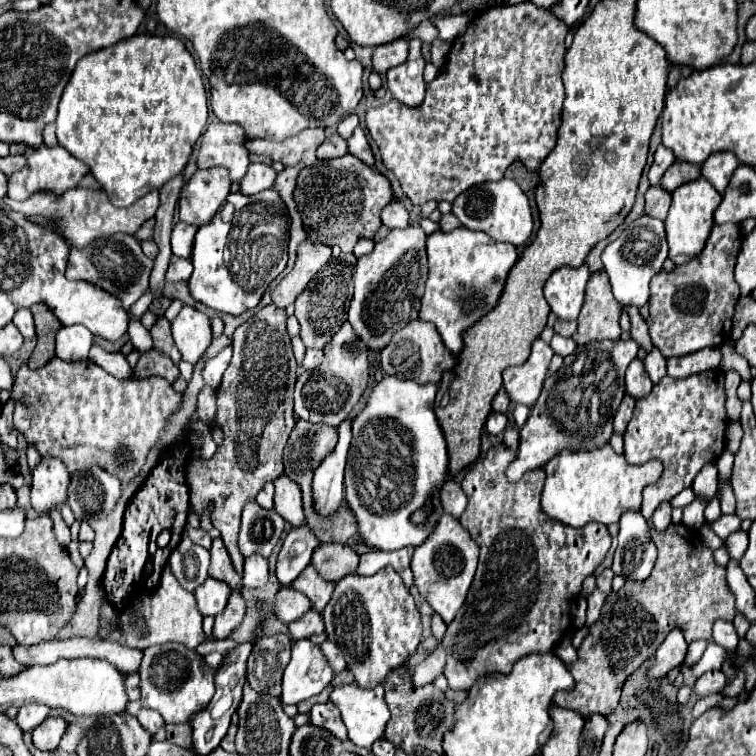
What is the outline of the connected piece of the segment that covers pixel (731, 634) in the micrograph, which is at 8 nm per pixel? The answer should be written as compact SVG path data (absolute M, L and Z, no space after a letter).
M716 620L716 622L714 622L712 638L714 638L714 642L718 642L720 646L730 648L730 650L734 650L734 648L738 646L738 642L740 642L734 624L728 622L728 620Z

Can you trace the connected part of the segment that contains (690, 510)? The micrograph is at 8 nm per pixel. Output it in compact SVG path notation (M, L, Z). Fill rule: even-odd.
M694 500L692 504L688 504L688 506L684 508L684 518L682 518L682 522L686 522L686 526L690 526L692 530L698 530L698 528L706 522L706 518L704 518L704 508L706 508L706 502Z

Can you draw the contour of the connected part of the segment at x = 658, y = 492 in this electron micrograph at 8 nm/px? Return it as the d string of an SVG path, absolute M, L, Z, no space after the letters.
M710 370L690 378L664 376L654 384L646 398L636 402L632 420L624 432L624 456L630 464L644 464L660 458L664 464L662 478L644 490L642 514L650 518L660 502L672 500L684 488L690 488L704 464L716 462L726 446L726 392L724 370Z

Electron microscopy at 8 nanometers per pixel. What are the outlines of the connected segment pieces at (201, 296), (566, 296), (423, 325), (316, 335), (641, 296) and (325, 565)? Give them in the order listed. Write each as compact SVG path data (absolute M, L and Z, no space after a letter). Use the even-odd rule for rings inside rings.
M194 266L190 276L190 294L214 308L216 312L242 314L252 310L260 298L258 294L246 294L242 286L234 286L236 274L230 274L230 266Z
M586 264L572 268L560 268L546 280L544 296L552 312L562 320L576 320L584 302L586 284L590 280L590 270Z
M414 320L406 328L398 330L398 334L394 334L390 344L382 348L380 364L388 376L410 378L410 380L418 380L420 384L426 384L426 382L438 384L442 378L442 372L454 368L456 356L450 350L446 350L434 324L424 322L424 320Z
M340 254L338 258L330 258L330 262L318 272L318 278L310 280L310 286L296 298L296 318L300 322L300 334L302 340L308 348L324 348L326 342L334 336L334 332L346 322L350 298L352 298L352 276L354 276L354 266L356 266L356 256L354 254Z
M646 214L638 216L632 224L628 224L622 230L622 234L616 240L612 240L604 248L604 254L602 254L604 270L608 272L616 300L620 300L624 306L634 304L642 308L648 302L650 278L660 272L666 258L668 258L668 246L666 246L664 222L658 218L650 218Z
M332 542L332 544L322 544L316 548L312 556L314 568L322 574L322 578L338 582L350 572L356 572L360 562L360 554L350 546L342 542Z

